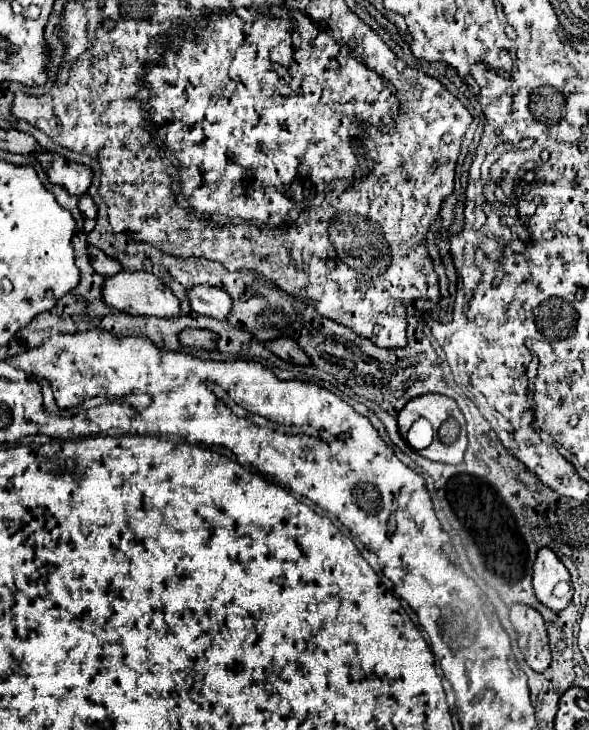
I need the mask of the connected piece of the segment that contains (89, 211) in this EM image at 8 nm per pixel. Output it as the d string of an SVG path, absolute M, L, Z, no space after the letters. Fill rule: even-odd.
M88 194L80 196L80 204L78 204L82 216L84 216L84 232L90 234L92 228L96 226L96 206L92 202L92 198Z

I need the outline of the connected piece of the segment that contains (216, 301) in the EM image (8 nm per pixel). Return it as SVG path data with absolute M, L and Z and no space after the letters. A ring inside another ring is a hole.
M210 284L192 286L188 290L188 300L190 300L190 306L196 314L210 316L216 320L226 318L230 312L230 306L232 306L230 296L226 292L222 292L220 288L210 286Z

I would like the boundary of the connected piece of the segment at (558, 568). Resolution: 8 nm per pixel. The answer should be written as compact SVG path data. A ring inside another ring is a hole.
M548 548L538 550L534 562L534 590L538 600L550 610L562 610L572 600L570 574L562 560Z

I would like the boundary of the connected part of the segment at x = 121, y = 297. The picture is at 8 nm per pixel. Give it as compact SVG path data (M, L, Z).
M118 272L116 276L104 278L102 284L102 302L110 308L116 308L124 314L130 316L158 316L158 318L174 318L178 316L178 306L180 302L176 300L176 296L172 294L172 290L154 274L150 272Z

